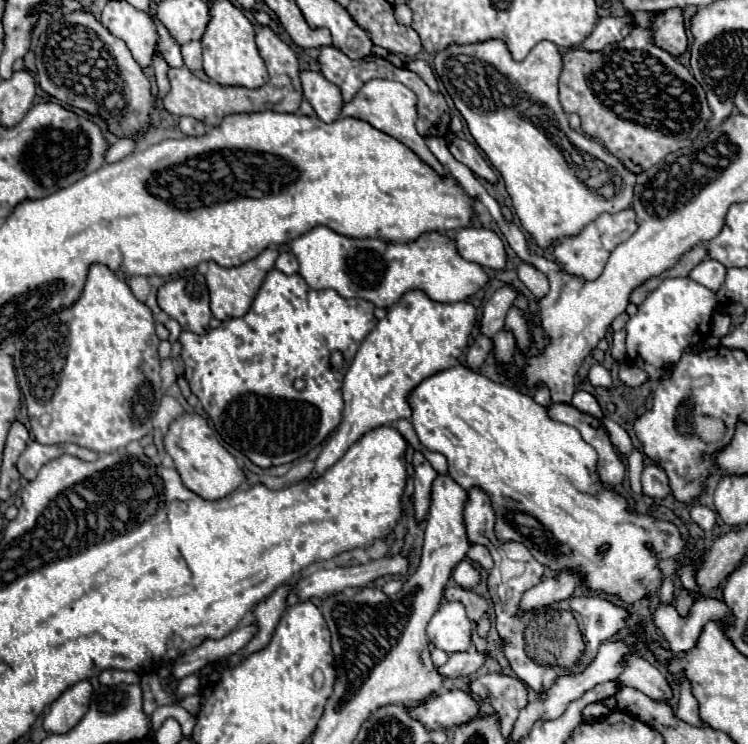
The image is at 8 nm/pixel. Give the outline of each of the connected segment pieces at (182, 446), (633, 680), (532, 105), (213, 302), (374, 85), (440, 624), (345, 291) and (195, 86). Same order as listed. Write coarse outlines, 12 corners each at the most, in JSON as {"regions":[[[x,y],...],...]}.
{"regions":[[[182,413],[164,435],[184,485],[206,499],[246,481],[208,421]],[[642,657],[618,677],[654,701],[674,697],[668,679]],[[498,39],[434,71],[540,247],[632,205],[568,125],[562,55]],[[278,251],[224,269],[208,263],[216,319],[244,317]],[[368,81],[344,117],[370,123],[448,175],[416,131],[416,95],[398,81]],[[442,603],[428,639],[446,653],[468,651],[472,623],[462,603]],[[326,227],[290,249],[312,289],[382,309],[410,289],[466,301],[488,281],[436,231],[408,243]],[[266,25],[256,45],[270,81],[256,89],[168,69],[164,109],[210,127],[230,113],[296,113],[298,59]]]}

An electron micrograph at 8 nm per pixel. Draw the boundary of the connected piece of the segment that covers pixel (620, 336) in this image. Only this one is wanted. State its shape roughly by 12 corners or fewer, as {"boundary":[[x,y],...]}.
{"boundary":[[624,331],[614,333],[612,359],[624,361],[626,357]]}

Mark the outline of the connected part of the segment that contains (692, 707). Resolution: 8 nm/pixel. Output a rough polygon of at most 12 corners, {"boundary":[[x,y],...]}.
{"boundary":[[690,681],[678,683],[676,717],[694,727],[706,727]]}

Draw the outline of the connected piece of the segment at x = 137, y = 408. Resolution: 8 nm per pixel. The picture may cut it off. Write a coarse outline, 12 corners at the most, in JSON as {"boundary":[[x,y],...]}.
{"boundary":[[104,265],[14,367],[38,443],[112,453],[162,399],[150,309]]}

